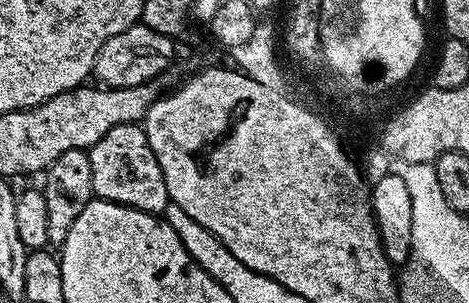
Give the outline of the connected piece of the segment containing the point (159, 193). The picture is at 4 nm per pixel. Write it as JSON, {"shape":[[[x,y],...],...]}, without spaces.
{"shape":[[[141,125],[117,126],[112,128],[88,151],[92,164],[92,188],[95,199],[104,202],[115,202],[121,206],[131,206],[133,210],[143,210],[146,214],[161,215],[170,202],[168,188],[164,184],[164,172],[160,172],[160,164],[148,144],[148,136]]]}

